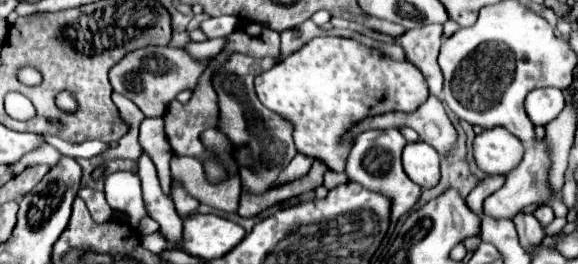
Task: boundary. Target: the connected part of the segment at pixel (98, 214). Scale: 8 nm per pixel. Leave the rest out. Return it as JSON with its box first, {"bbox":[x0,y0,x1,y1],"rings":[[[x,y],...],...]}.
{"bbox":[78,187,112,223],"rings":[[[80,187],[78,197],[82,197],[90,209],[90,215],[96,223],[106,223],[112,215],[112,209],[108,207],[108,201],[104,199],[104,191],[96,191],[92,187]]]}

